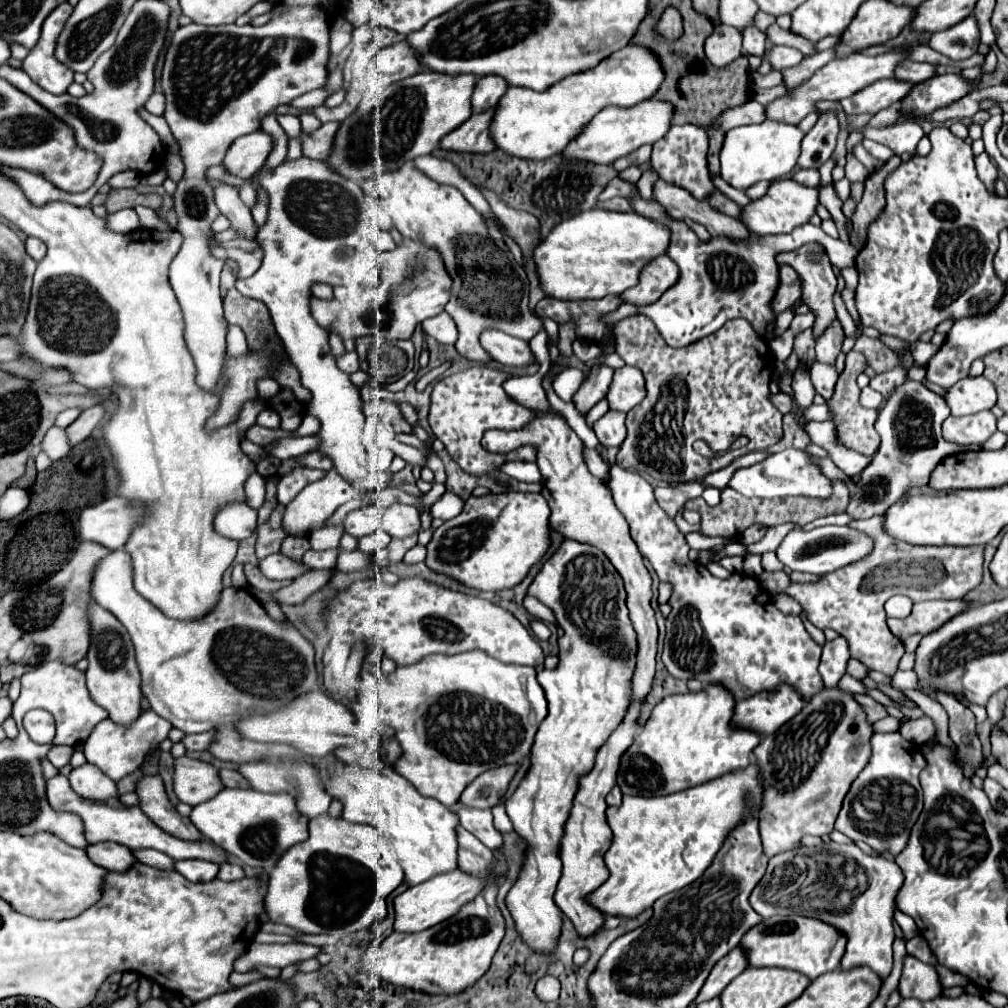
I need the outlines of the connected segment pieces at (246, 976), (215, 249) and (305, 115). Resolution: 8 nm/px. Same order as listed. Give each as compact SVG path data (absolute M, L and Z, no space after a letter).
M233 971L229 977L229 981L233 986L243 986L263 978L265 977L257 971L248 973L237 973Z
M211 239L211 253L217 259L234 260L238 263L239 271L237 278L244 279L253 275L261 266L263 260L263 249L260 245L252 252L243 252L239 249L226 249L221 247L215 239Z
M303 111L303 113L299 115L299 119L301 119L301 125L303 125L305 133L311 133L311 131L315 131L315 129L321 125L321 121L319 121L311 111Z

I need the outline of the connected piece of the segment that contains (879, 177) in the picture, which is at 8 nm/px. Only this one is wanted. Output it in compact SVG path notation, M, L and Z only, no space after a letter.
M895 155L891 157L879 171L871 173L865 181L865 193L863 193L863 199L859 201L853 217L851 217L851 223L855 223L853 227L857 227L863 243L867 239L867 223L871 223L885 207L885 179L891 171L895 171L899 167L901 159Z

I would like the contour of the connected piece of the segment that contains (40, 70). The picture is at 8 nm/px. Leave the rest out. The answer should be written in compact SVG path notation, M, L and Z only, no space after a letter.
M61 3L57 9L53 9L53 13L43 23L41 39L23 59L23 71L43 89L55 95L65 93L67 87L73 83L73 71L67 69L63 63L59 63L53 55L55 39L63 29L63 23L71 15L71 11L73 7L69 3Z

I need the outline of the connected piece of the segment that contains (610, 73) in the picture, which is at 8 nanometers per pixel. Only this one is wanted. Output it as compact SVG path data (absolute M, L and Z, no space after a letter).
M627 45L607 59L599 61L591 71L581 71L575 75L569 75L555 85L551 85L547 91L523 91L523 87L509 87L505 95L499 99L495 107L495 115L489 123L489 137L493 139L495 147L507 155L515 155L519 159L547 159L551 155L557 155L571 135L577 135L583 125L587 125L601 109L617 105L617 107L633 107L645 99L649 99L663 81L663 71L659 71L659 59L651 55L645 47L639 45Z

